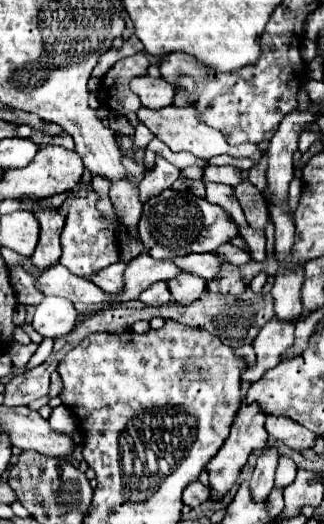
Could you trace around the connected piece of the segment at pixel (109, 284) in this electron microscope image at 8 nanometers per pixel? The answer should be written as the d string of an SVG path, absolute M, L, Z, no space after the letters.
M119 261L119 263L115 263L115 265L109 265L105 271L97 273L91 281L93 281L97 287L103 287L103 291L109 291L109 293L121 291L121 287L123 287L121 265L125 265L125 263Z

